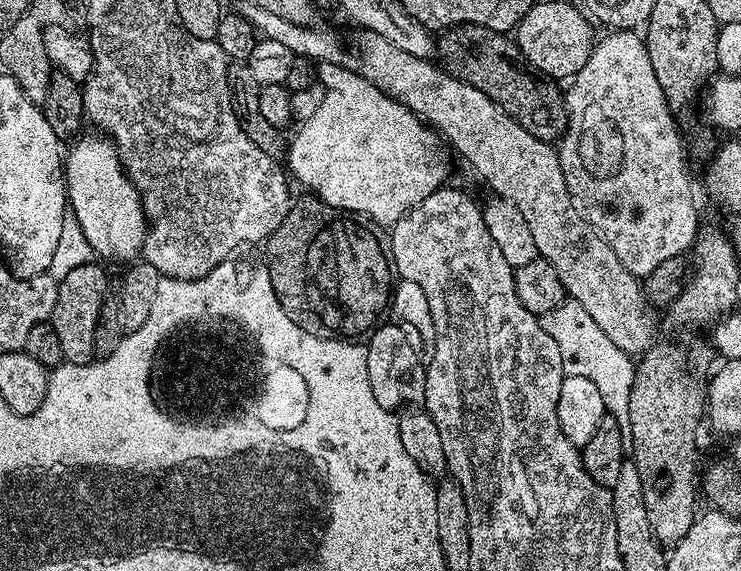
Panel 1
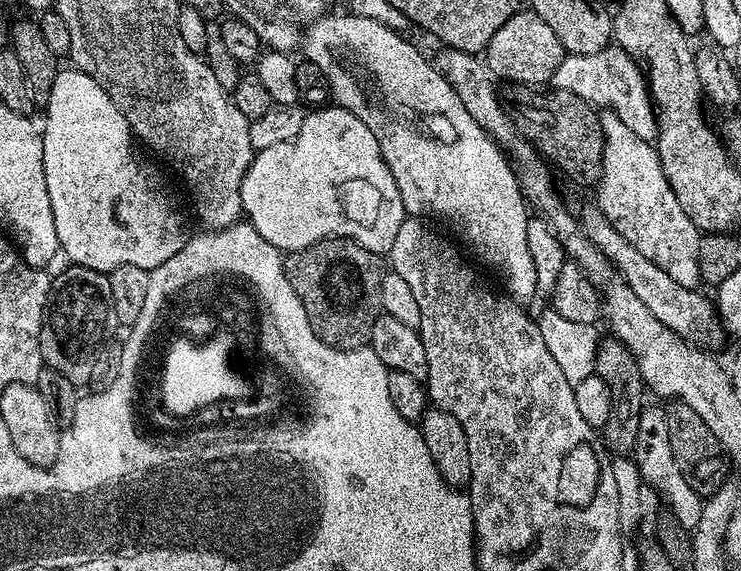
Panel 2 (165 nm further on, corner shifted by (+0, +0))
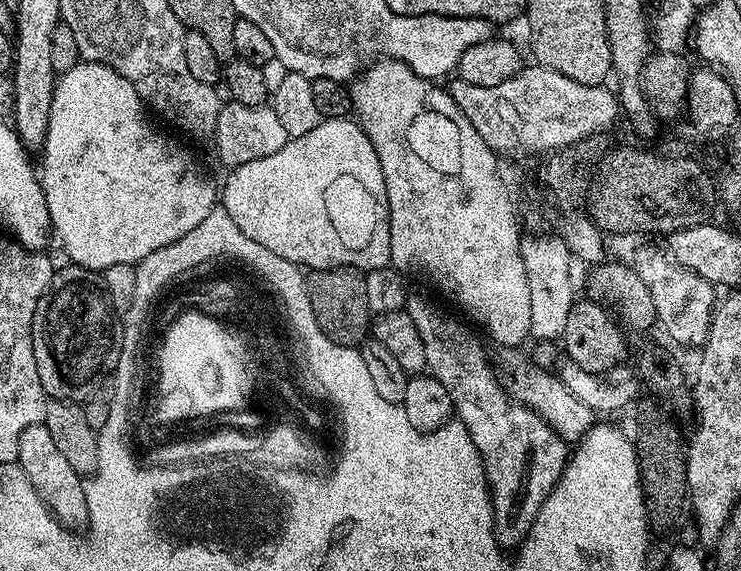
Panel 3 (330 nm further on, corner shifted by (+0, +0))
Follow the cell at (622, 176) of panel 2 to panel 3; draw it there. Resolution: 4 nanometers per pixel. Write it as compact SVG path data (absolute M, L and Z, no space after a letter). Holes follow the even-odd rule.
M644 248L634 261L637 274L642 282L646 282L650 298L654 298L659 327L664 327L669 338L680 344L703 345L708 339L708 323L712 321L712 310L718 299L717 289L706 278L694 274L689 268L681 268L671 255L661 252L656 248Z

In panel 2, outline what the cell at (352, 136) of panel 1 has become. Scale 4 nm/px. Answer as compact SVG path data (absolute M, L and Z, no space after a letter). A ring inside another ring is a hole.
M320 106L309 111L293 140L256 152L240 183L240 201L247 223L284 254L333 238L352 240L366 250L386 254L394 246L398 226L406 219L394 174L386 166L374 134L370 134L362 118L339 106Z

